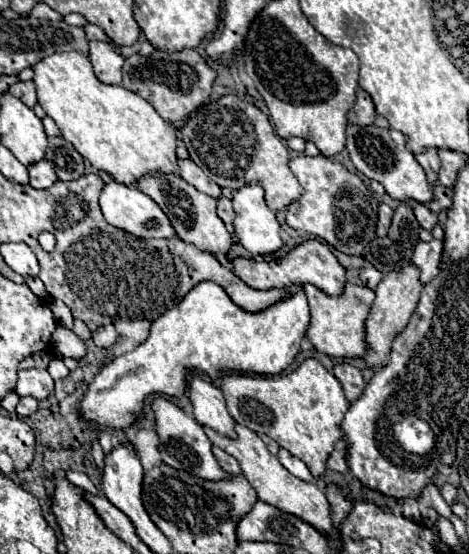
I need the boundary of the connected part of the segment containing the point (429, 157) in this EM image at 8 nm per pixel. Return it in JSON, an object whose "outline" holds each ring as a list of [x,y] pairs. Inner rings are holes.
{"outline":[[[427,148],[425,152],[419,152],[415,154],[417,162],[423,166],[425,174],[427,174],[427,180],[429,182],[435,182],[437,176],[439,176],[439,156],[437,156],[437,150],[435,148]]]}

